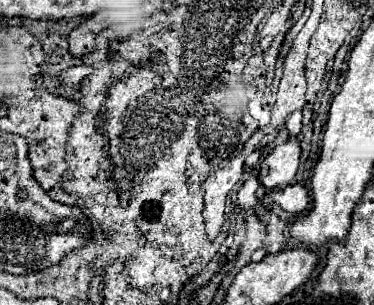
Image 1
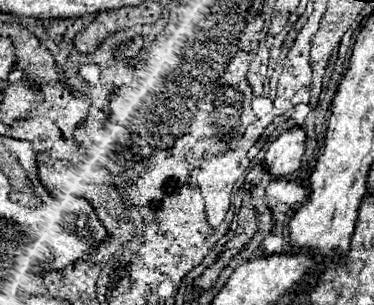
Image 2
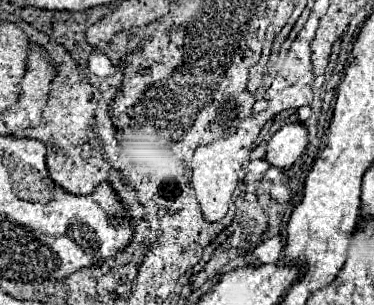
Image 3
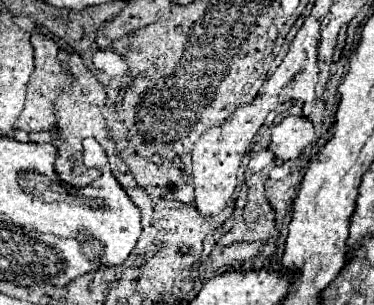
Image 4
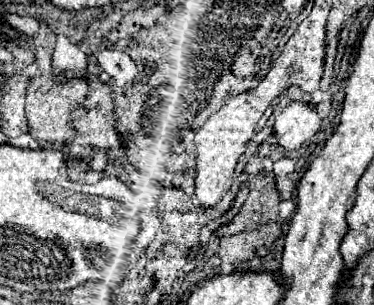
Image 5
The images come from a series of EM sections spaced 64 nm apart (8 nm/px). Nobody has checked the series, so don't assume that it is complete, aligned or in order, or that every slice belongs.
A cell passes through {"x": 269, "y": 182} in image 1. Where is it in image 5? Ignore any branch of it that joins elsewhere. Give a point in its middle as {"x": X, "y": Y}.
{"x": 299, "y": 122}

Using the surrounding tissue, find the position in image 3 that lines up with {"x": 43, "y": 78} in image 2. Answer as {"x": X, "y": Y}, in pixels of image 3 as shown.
{"x": 45, "y": 74}

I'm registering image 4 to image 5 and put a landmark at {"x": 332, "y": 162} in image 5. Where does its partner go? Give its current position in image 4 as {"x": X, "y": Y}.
{"x": 331, "y": 165}

